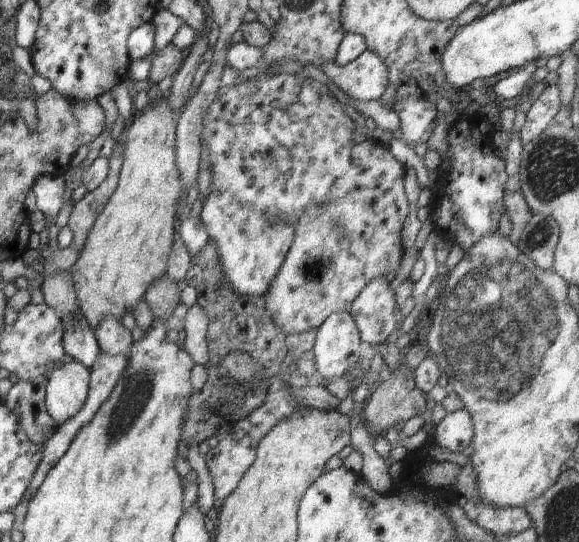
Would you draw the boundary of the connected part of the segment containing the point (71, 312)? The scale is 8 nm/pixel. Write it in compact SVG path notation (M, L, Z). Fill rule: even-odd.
M56 272L56 274L52 274L52 276L45 276L41 290L44 293L44 303L56 312L56 315L62 322L64 328L64 336L62 338L64 351L89 370L92 368L92 364L96 362L96 358L100 356L102 350L100 346L98 346L93 330L90 330L90 326L86 324L84 316L80 314L80 308L78 308L78 302L76 302L76 294L74 294L74 286L72 286L70 273Z

